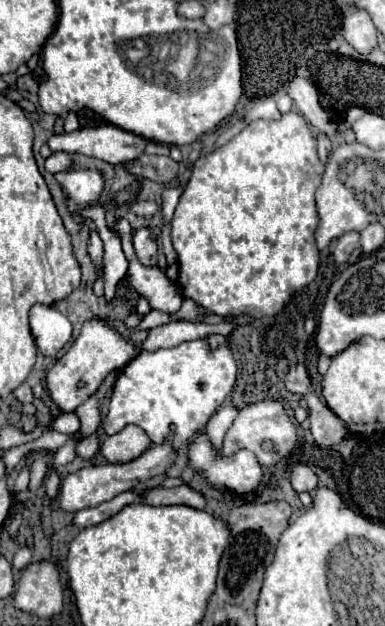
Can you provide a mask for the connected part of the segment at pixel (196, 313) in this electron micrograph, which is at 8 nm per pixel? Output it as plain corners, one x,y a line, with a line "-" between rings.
185,299
181,309
171,315
173,319
183,319
183,321
203,321
207,317
207,311
203,311
197,303
191,303
191,299

